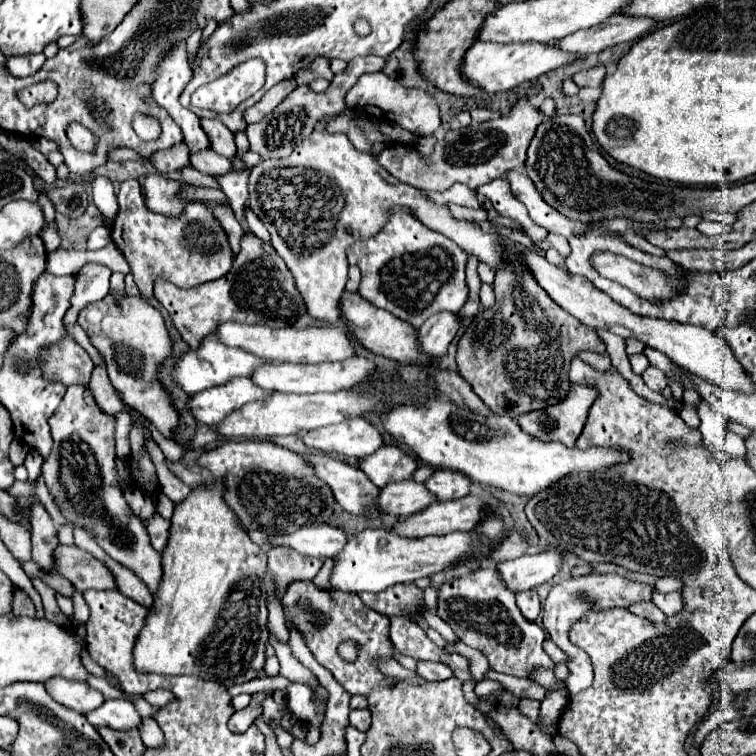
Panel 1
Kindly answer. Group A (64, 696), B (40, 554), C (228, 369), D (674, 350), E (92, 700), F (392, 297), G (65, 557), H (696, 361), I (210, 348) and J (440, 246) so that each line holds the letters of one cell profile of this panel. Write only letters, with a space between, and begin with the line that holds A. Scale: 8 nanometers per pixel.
A E
B
C I
D H
F J
G

